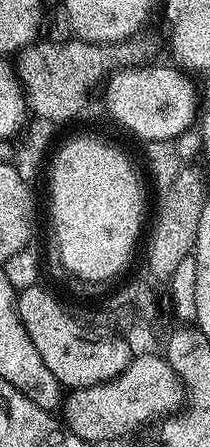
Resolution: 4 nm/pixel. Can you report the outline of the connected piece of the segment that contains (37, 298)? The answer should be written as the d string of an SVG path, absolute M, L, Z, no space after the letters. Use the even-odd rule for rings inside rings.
M38 283L19 291L17 311L25 331L29 331L29 339L33 339L33 347L37 347L45 367L53 371L60 386L68 390L80 389L121 375L133 356L126 336L97 335L89 331L86 324L83 326L73 314L67 313L66 307L43 287Z

